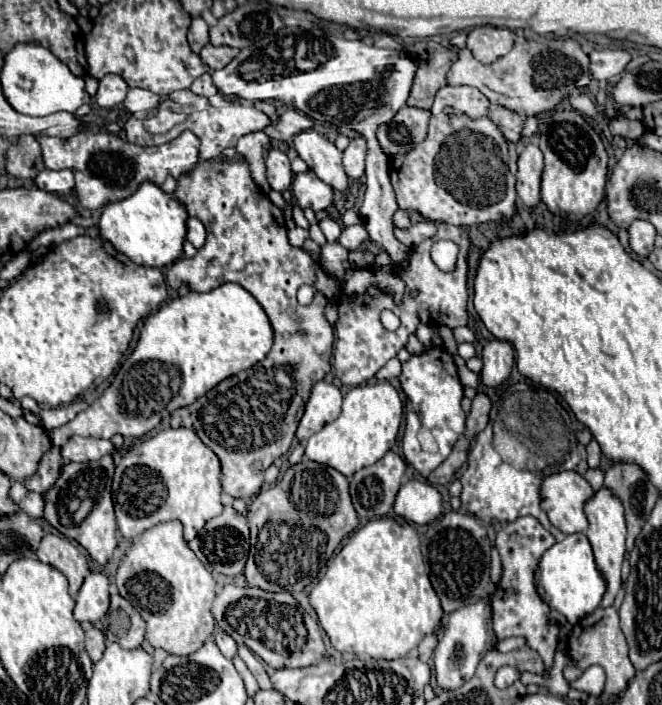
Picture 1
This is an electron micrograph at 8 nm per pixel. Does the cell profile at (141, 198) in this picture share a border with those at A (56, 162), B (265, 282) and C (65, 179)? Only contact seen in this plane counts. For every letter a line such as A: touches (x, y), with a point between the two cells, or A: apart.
A: touches (131, 193)
B: touches (181, 204)
C: apart

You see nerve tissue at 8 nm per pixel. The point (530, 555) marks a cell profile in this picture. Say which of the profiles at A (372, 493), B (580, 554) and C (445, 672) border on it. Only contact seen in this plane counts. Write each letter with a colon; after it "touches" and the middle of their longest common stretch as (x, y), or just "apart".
A: apart
B: touches (536, 577)
C: touches (492, 620)

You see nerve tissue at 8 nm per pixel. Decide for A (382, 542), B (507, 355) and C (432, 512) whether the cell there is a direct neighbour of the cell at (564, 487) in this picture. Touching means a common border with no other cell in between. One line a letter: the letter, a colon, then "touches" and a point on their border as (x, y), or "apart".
A: apart
B: apart
C: apart

